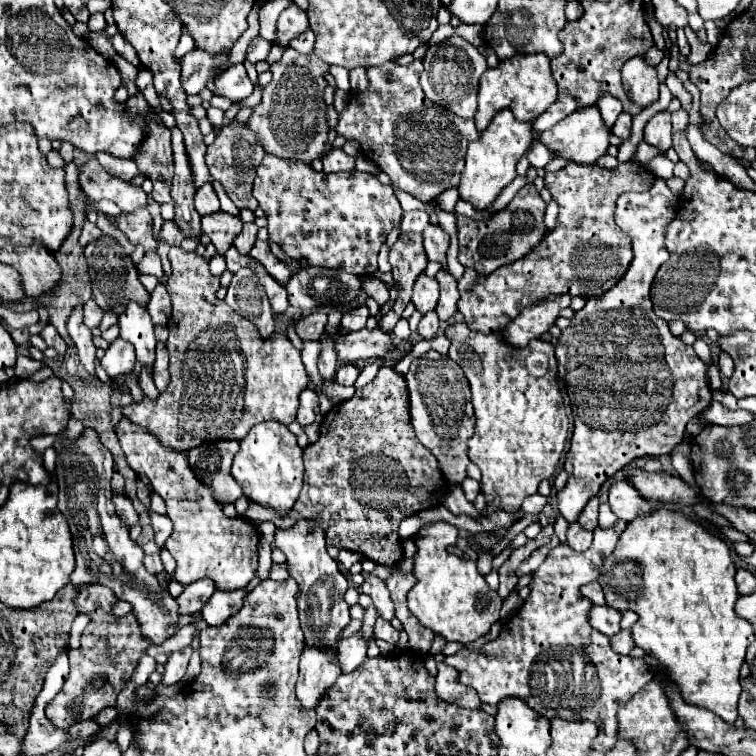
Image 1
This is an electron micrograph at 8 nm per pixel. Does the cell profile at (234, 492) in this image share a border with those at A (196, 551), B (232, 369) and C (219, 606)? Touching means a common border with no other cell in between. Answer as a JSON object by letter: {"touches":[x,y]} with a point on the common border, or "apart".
{"A":{"touches":[201,481]},"B":{"touches":[213,442]},"C":"apart"}

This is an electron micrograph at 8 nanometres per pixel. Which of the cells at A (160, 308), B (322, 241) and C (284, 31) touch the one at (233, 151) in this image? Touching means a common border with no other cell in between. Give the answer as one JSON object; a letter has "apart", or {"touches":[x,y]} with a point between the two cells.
{"A":"apart","B":{"touches":[254,180]},"C":"apart"}

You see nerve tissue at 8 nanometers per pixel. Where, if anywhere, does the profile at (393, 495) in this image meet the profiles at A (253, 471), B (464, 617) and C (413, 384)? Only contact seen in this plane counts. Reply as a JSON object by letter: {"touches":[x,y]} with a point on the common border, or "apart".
{"A":{"touches":[297,498]},"B":{"touches":[412,613]},"C":{"touches":[418,439]}}

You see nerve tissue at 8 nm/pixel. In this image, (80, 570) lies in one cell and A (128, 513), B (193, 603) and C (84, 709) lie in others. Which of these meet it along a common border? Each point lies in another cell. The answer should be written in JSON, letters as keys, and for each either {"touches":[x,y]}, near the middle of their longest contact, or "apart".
{"A":{"touches":[117,513]},"B":{"touches":[177,606]},"C":{"touches":[103,586]}}

